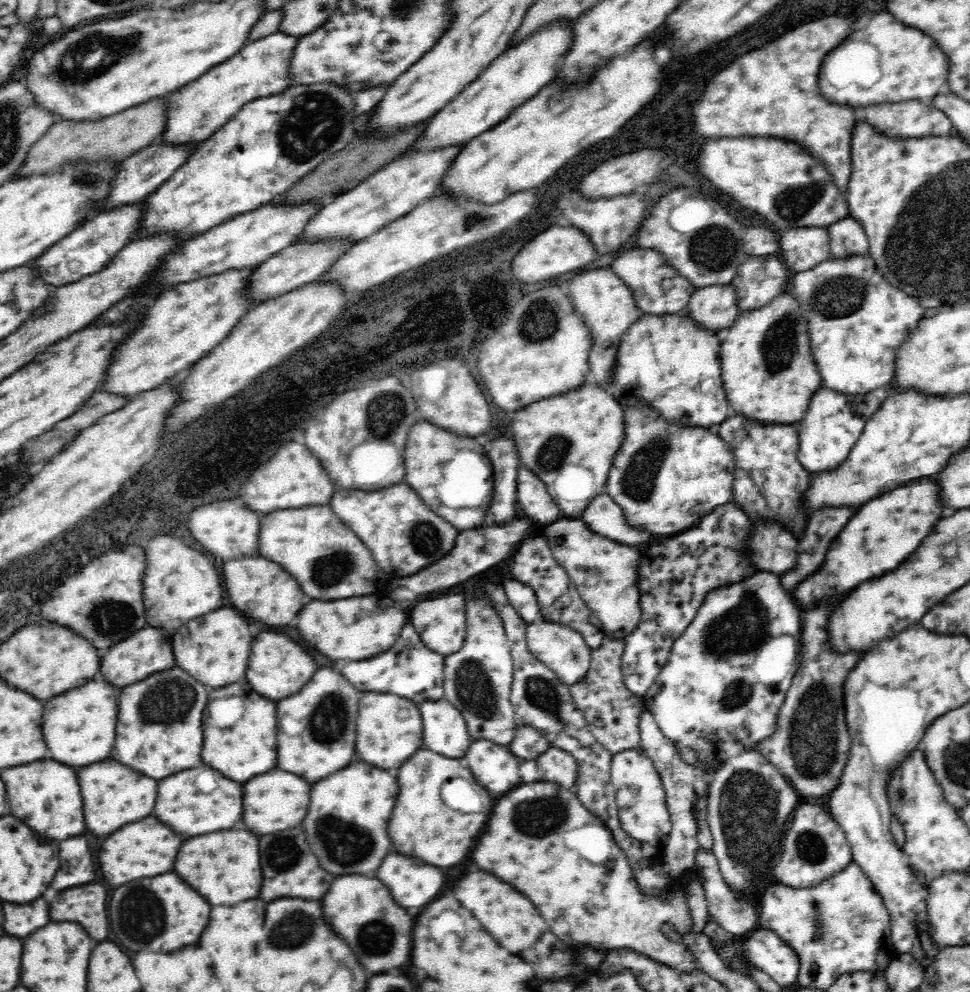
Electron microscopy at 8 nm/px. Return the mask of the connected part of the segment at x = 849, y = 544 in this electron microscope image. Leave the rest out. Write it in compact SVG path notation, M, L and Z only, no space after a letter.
M932 478L906 482L904 486L870 500L837 534L822 570L810 574L791 590L793 600L804 604L802 607L811 607L827 597L848 594L850 588L856 588L864 580L896 570L930 534L932 526L942 518L942 510L940 486Z

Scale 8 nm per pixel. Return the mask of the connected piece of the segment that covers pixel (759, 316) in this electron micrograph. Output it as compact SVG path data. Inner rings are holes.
M785 285L768 304L739 312L736 320L722 330L720 356L724 387L728 401L737 414L764 422L764 425L792 425L792 422L803 420L810 398L822 388L822 378L818 374L814 354L810 352L811 339L808 338L810 332L807 326L803 301L795 296L794 289L790 290Z

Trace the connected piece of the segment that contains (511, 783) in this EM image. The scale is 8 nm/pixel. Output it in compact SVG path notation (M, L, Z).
M476 739L464 756L476 780L490 792L512 790L520 784L520 765L523 759L511 751L510 745Z

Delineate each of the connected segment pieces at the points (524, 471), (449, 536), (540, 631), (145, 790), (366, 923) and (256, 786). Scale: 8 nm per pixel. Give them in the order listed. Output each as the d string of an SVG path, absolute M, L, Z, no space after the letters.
M521 464L517 480L518 502L523 514L542 527L563 517L548 493L547 485L526 464Z
M394 484L376 492L340 490L332 496L332 510L348 524L376 556L382 570L392 576L412 576L443 559L459 535L454 525L430 510L408 484Z
M544 618L527 623L525 638L532 654L542 661L556 676L568 685L580 682L591 667L592 649L586 645L584 638L564 624L551 622Z
M104 760L96 764L88 764L78 770L80 772L80 788L84 796L84 816L90 832L94 834L112 834L116 828L122 828L128 822L136 822L152 814L156 804L156 786L158 782L128 768L116 760Z
M338 876L322 900L323 915L328 916L331 927L350 944L366 970L386 972L410 958L414 918L394 902L390 890L378 878Z
M270 770L244 784L244 824L256 834L272 834L294 828L306 818L310 804L310 784L286 770Z

